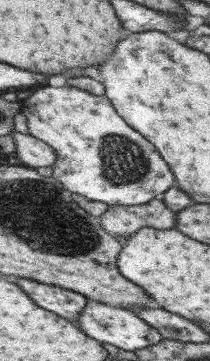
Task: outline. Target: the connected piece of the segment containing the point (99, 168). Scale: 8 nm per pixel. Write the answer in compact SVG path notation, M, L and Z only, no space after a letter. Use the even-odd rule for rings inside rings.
M39 88L31 94L31 98L20 101L19 112L26 120L27 132L37 140L48 144L55 153L55 164L51 165L51 177L63 185L68 192L79 194L87 200L102 202L108 206L135 206L158 198L173 184L173 176L155 148L131 130L113 110L113 106L105 96L95 96L81 92L77 88Z

